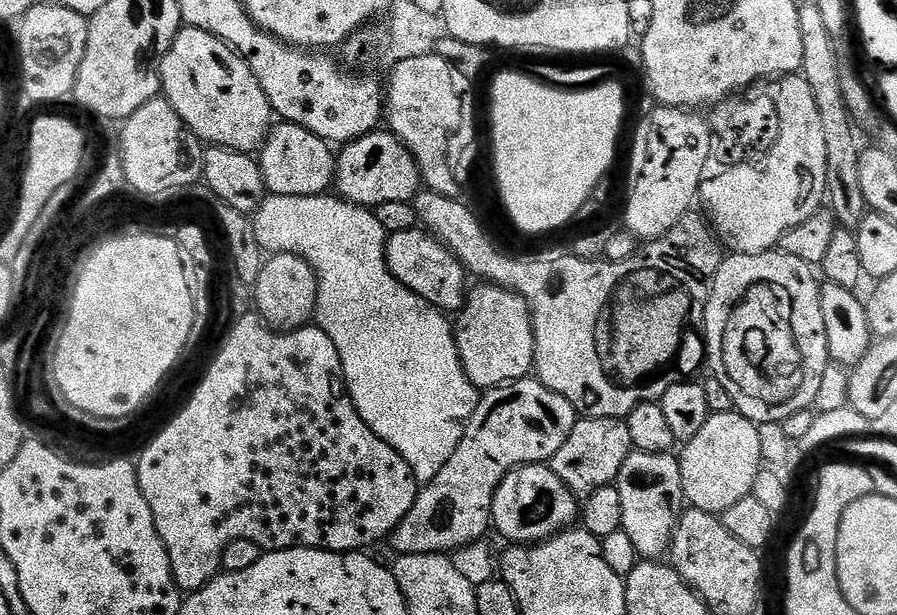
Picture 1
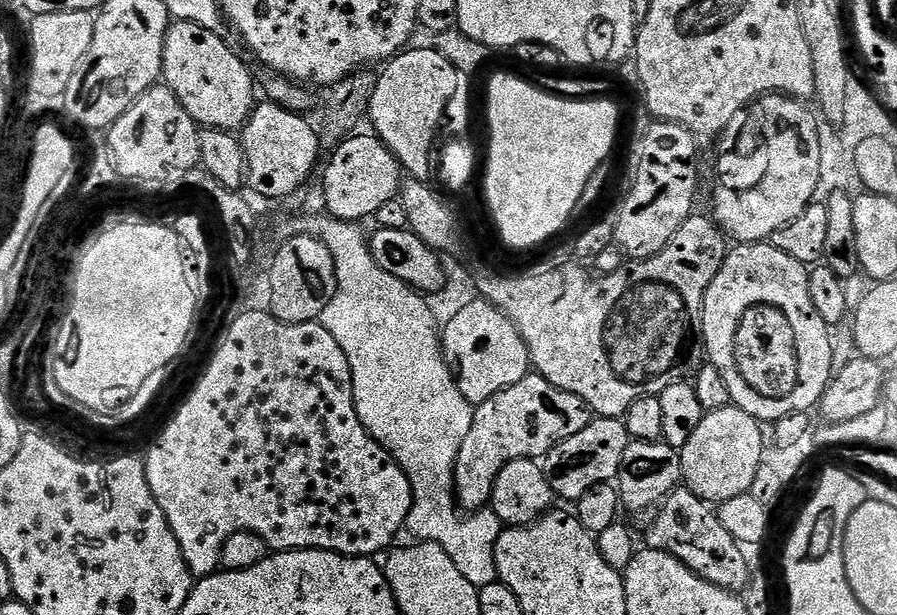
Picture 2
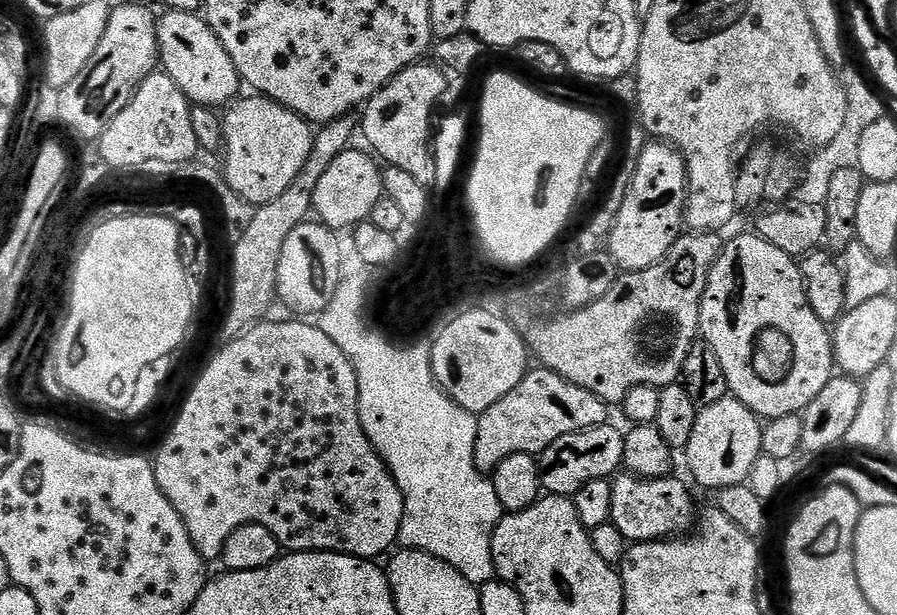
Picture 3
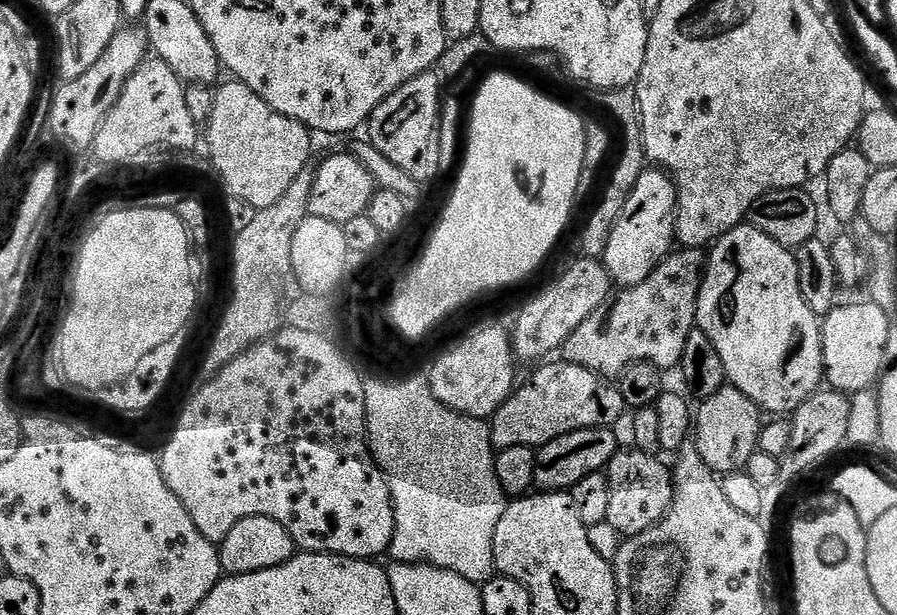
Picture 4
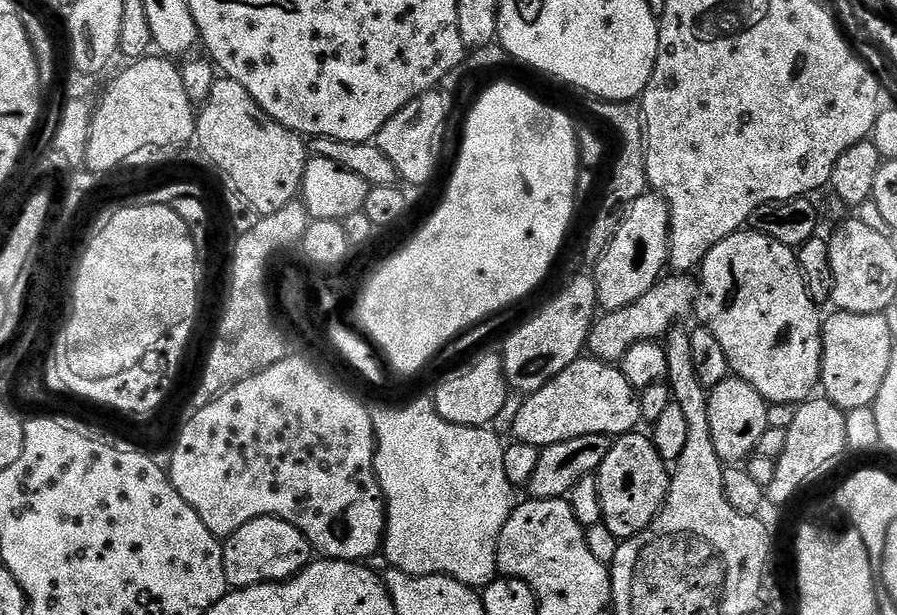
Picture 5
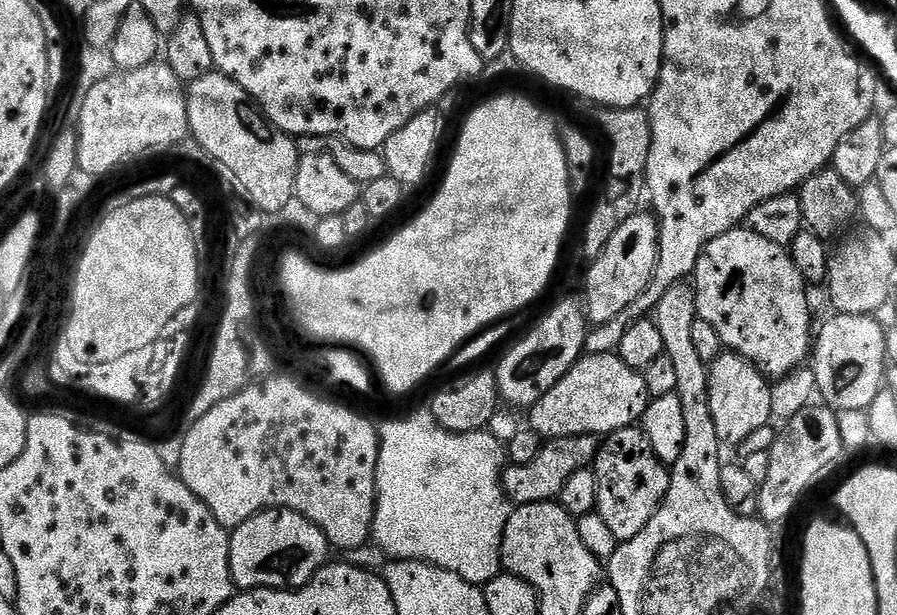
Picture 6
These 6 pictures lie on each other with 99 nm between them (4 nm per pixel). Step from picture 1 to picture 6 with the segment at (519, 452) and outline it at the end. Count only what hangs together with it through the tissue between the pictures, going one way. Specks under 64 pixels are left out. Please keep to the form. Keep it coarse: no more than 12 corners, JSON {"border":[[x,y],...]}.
{"border":[[585,354],[530,409],[545,441],[639,425],[643,371]]}

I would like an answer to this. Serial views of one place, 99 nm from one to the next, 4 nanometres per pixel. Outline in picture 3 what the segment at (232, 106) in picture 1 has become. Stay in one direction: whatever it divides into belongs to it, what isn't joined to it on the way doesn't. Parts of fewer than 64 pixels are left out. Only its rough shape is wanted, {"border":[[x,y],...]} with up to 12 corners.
{"border":[[203,15],[156,22],[163,71],[193,105],[219,109],[242,81]]}

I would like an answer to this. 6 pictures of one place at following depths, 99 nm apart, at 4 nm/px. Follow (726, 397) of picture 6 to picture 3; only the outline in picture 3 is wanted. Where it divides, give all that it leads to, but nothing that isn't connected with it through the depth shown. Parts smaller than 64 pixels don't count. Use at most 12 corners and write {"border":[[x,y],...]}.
{"border":[[735,398],[699,409],[686,449],[704,488],[745,483],[764,429]]}

